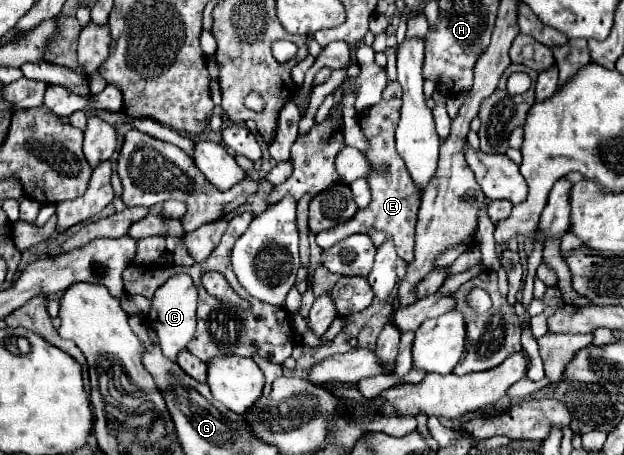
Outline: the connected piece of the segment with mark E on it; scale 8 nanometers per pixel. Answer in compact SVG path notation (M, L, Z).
M392 98L388 102L382 100L380 104L368 110L366 118L360 120L360 126L370 142L366 158L372 164L372 172L368 174L372 202L368 204L368 208L358 210L348 222L342 222L332 230L324 230L316 234L316 244L320 248L330 248L336 242L348 238L350 234L360 232L360 234L368 234L376 248L380 248L386 240L392 240L396 246L396 254L400 258L404 258L406 262L414 260L414 228L416 228L416 212L420 206L420 194L404 166L404 160L398 156L394 146L394 130L396 130L396 122L400 120L400 106L402 106L400 98Z

